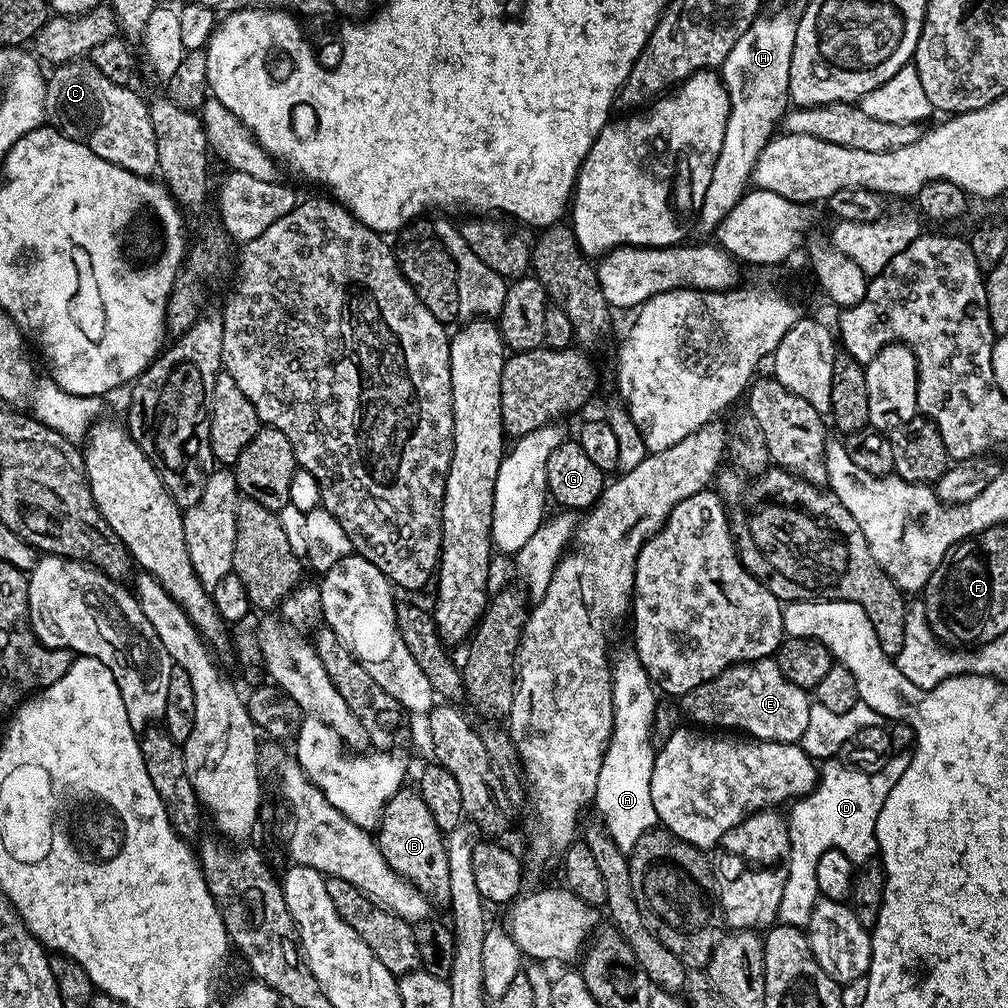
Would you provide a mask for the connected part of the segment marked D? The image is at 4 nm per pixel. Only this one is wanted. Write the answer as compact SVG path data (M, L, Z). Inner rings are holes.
M911 751L895 752L882 771L870 774L853 769L837 757L819 765L816 787L807 798L793 801L789 807L790 812L786 814L791 854L777 916L781 923L792 927L807 927L813 906L820 898L817 890L817 866L819 858L826 850L839 849L856 866L877 855L878 816L890 796L890 791L898 784L911 761Z

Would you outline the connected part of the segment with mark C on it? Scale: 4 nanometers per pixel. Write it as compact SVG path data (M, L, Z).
M90 62L61 64L53 67L51 72L47 77L44 103L44 114L51 127L72 140L83 141L90 150L94 150L94 154L98 154L98 158L122 166L134 174L151 177L157 171L158 142L154 142L154 126L148 113L149 101L143 100L135 92L135 87L118 86L118 82L110 82L110 78L106 78L106 74L102 74L102 70L98 70Z

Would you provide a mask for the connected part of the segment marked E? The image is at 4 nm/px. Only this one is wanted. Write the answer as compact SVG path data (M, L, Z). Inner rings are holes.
M772 658L735 664L679 697L678 703L681 713L687 719L689 716L693 725L705 724L708 730L737 728L737 733L745 737L779 744L795 744L806 734L813 706L809 693L794 686Z

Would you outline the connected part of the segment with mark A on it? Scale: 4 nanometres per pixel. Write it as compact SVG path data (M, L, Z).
M628 650L617 660L615 657L612 664L612 733L604 751L593 805L612 841L625 854L630 854L638 838L659 823L650 798L651 769L657 753L652 746L652 715L657 703L657 689L635 651Z

